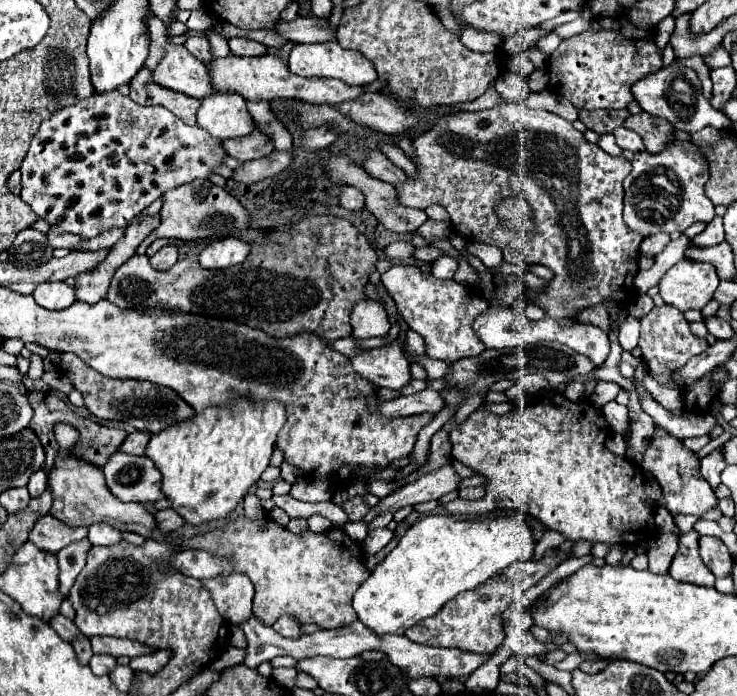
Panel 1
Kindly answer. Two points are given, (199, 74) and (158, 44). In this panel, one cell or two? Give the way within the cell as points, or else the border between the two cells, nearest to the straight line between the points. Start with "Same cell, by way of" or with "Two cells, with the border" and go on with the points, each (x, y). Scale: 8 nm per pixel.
Two cells, with the border (152, 70), (155, 70), (156, 66), (160, 65), (162, 58), (164, 58), (164, 56), (166, 55), (168, 40)

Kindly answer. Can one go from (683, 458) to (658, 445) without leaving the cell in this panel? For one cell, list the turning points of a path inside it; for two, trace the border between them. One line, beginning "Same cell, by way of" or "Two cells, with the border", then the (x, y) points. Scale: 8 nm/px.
Same cell, by way of (671, 452)

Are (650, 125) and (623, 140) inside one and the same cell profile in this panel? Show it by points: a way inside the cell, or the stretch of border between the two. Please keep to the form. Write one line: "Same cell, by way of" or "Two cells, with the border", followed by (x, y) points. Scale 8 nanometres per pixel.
Two cells, with the border (623, 125), (626, 128), (634, 130), (634, 132), (637, 132), (639, 134), (639, 137), (643, 140), (645, 149)

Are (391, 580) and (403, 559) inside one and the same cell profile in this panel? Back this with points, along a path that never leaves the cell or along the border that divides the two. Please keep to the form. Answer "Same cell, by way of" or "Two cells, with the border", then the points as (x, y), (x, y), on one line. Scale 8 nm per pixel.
Same cell, by way of (395, 569)

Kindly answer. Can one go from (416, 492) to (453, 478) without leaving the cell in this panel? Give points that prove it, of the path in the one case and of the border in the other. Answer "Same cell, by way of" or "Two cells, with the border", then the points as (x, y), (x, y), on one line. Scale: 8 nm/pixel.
Same cell, by way of (415, 491), (421, 485), (433, 486)

